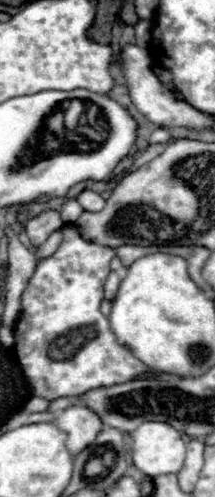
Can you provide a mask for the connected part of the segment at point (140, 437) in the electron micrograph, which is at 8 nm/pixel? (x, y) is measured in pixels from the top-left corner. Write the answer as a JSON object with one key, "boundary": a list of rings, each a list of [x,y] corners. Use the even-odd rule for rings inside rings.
{"boundary":[[[148,421],[132,433],[134,465],[148,477],[178,473],[186,457],[182,435],[168,423]]]}

